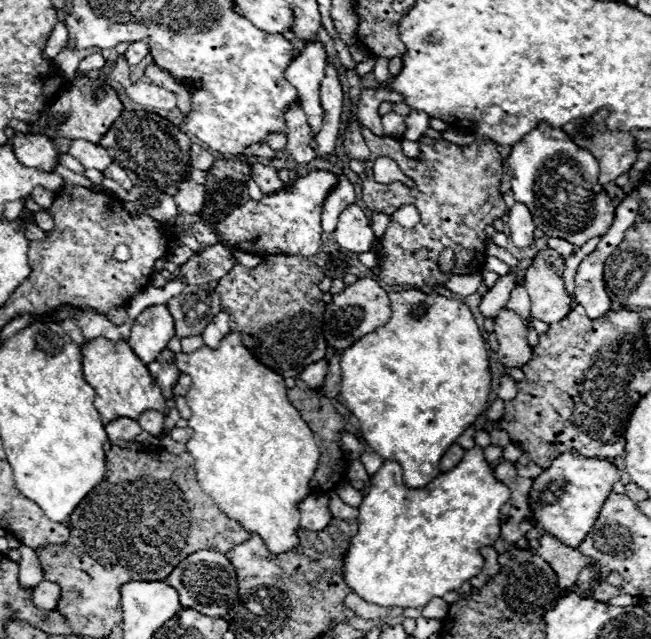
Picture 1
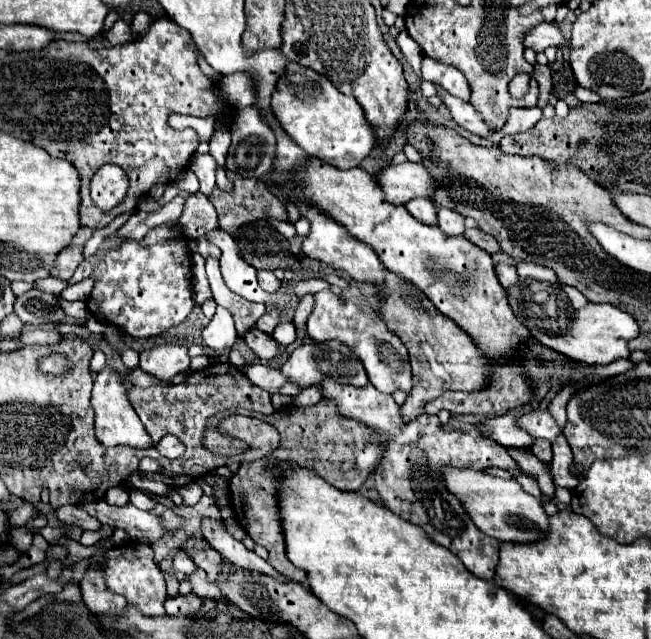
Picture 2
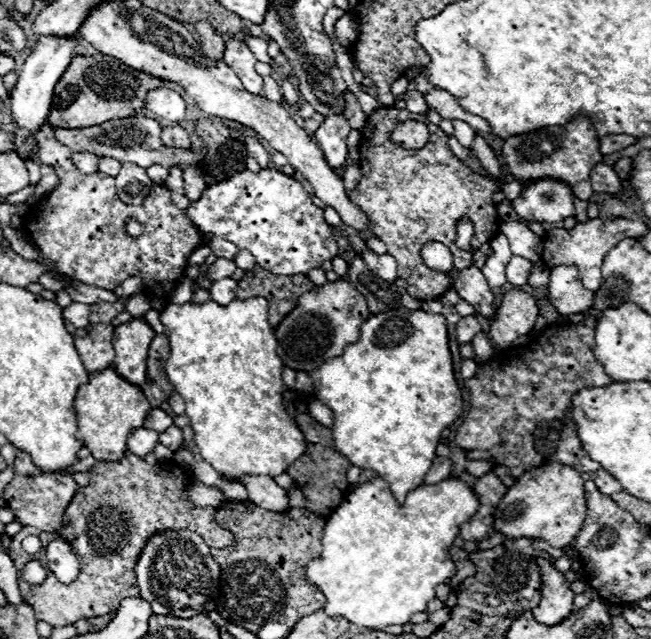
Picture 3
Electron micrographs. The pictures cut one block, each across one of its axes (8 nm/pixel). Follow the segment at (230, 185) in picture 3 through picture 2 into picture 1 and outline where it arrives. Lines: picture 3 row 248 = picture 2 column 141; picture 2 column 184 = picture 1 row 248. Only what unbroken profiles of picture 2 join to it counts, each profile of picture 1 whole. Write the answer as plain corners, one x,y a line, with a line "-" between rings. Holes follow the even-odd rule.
314,170
298,178
292,188
276,192
276,196
264,196
260,202
248,200
244,206
234,208
232,214
228,214
222,222
216,224
216,228
224,234
226,244
260,256
316,256
322,238
322,206
336,184
336,174

